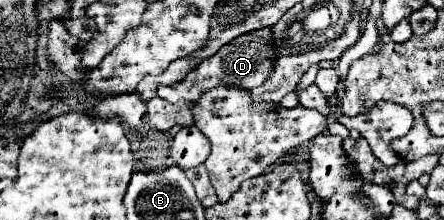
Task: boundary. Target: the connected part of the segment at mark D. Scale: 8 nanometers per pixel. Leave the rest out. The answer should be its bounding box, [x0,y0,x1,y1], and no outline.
[157,27,277,103]

